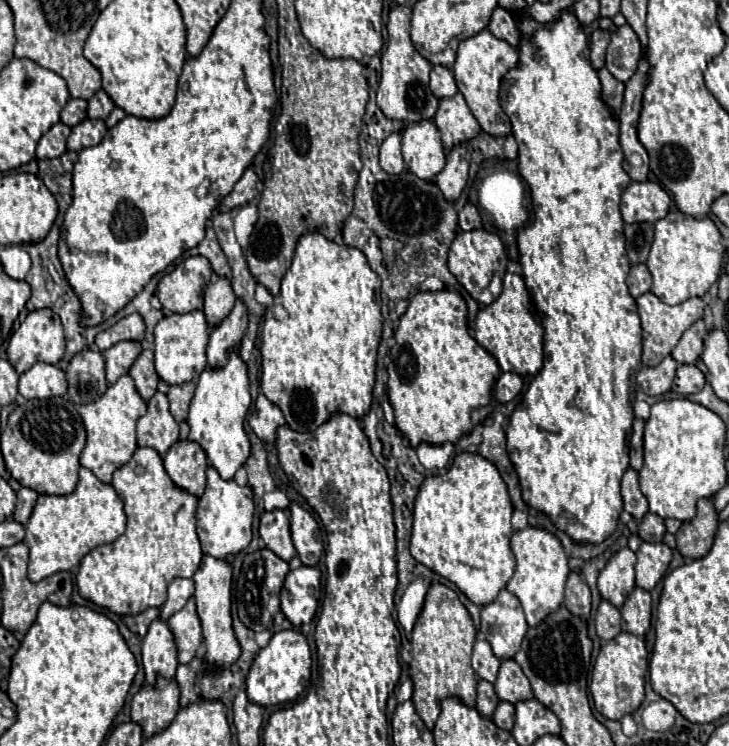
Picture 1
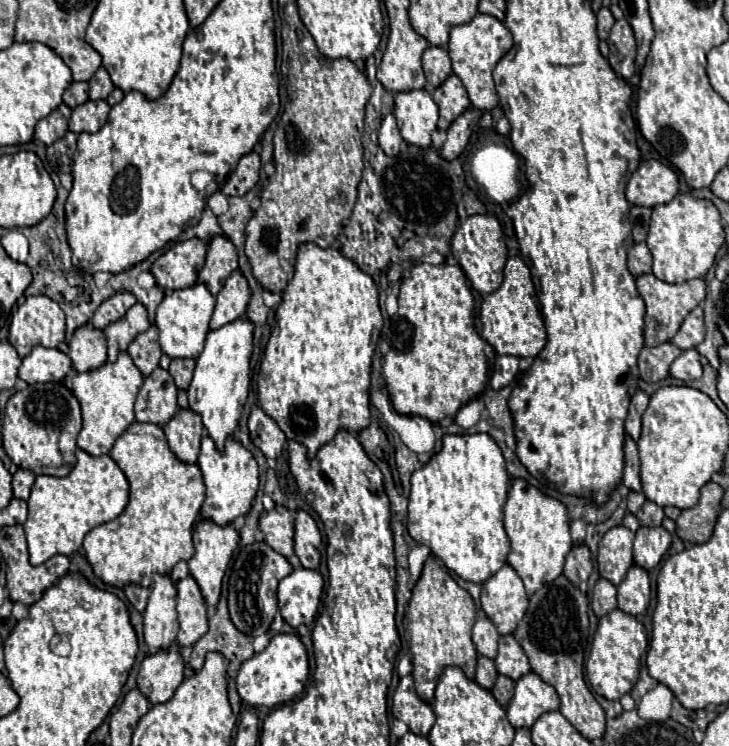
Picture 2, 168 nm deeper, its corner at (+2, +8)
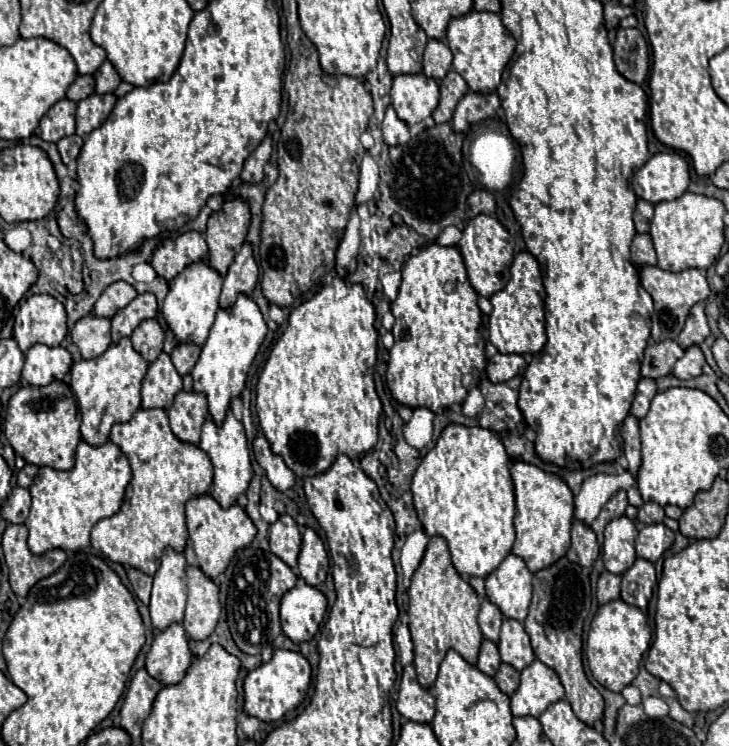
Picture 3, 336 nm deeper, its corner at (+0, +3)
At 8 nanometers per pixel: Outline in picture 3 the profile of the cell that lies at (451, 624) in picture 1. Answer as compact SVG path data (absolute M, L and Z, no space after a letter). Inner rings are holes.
M439 536L431 538L409 586L409 630L415 646L413 666L417 670L417 680L423 688L431 688L435 684L439 664L449 650L461 654L469 664L477 664L479 646L483 642L477 614L479 598L475 590L453 568L447 542Z

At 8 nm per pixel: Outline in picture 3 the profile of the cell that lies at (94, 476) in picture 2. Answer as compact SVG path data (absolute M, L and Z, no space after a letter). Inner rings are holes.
M79 442L77 446L77 462L71 470L61 472L49 466L39 468L31 484L31 514L25 522L29 530L29 550L35 556L43 556L47 550L67 550L79 552L89 546L91 528L103 520L111 518L119 512L125 490L131 482L131 468L123 452L107 442L103 446L89 446L87 442Z

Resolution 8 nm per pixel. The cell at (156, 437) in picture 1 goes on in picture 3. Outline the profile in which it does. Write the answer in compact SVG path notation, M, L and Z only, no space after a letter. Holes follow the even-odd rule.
M163 352L153 364L149 364L149 370L143 378L143 388L141 388L141 408L151 410L151 408L161 408L167 410L171 402L175 400L175 394L183 388L181 376L171 364L171 358Z

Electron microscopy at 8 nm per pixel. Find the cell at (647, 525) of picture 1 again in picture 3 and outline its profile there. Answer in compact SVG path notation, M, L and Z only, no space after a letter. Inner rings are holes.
M645 502L639 508L639 522L641 524L659 524L659 522L663 522L663 518L665 518L665 512L655 502Z

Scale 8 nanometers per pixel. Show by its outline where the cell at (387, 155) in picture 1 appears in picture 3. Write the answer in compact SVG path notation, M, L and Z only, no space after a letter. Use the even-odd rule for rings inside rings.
M389 106L385 112L381 132L383 132L383 140L387 146L403 146L409 142L409 126L397 118L393 106Z

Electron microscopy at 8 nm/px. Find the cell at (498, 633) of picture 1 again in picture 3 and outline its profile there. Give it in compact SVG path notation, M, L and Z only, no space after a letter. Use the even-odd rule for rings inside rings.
M509 554L499 568L485 578L487 600L499 606L505 618L523 622L531 602L531 580L533 574L527 570L523 560Z

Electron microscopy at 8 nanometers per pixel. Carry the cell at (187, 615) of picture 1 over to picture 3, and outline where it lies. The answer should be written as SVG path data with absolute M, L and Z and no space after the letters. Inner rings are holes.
M199 566L187 568L187 608L183 628L191 640L207 640L219 620L219 588Z

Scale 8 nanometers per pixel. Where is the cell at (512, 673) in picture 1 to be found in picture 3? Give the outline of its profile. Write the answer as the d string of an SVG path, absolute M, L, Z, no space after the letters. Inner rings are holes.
M503 620L501 640L497 648L501 654L501 662L513 666L519 672L535 660L529 636L525 634L523 624L517 620Z

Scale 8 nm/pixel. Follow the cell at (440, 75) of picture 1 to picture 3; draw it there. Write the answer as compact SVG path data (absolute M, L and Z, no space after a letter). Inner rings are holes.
M429 40L423 56L423 74L427 78L435 78L437 82L447 76L453 64L453 54L449 46L441 40Z

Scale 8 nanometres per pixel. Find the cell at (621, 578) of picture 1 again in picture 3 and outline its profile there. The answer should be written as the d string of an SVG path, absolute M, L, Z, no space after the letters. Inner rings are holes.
M621 516L607 524L605 542L603 542L603 562L611 574L625 574L635 562L635 538L637 526Z

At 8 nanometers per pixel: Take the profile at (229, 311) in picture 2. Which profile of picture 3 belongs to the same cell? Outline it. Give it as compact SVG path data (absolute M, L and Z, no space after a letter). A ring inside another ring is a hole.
M245 242L243 248L239 250L239 254L235 256L233 264L229 266L227 276L223 278L223 292L219 298L219 306L223 310L231 308L239 294L251 294L257 284L259 270L257 270L257 264L255 264L251 252L253 252L251 246Z

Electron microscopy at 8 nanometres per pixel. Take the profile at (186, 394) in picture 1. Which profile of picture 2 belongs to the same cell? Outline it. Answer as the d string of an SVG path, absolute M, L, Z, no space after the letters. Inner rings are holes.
M177 357L177 359L171 361L169 373L175 379L179 389L189 387L189 381L193 377L193 369L195 369L195 359L191 359L191 357Z

